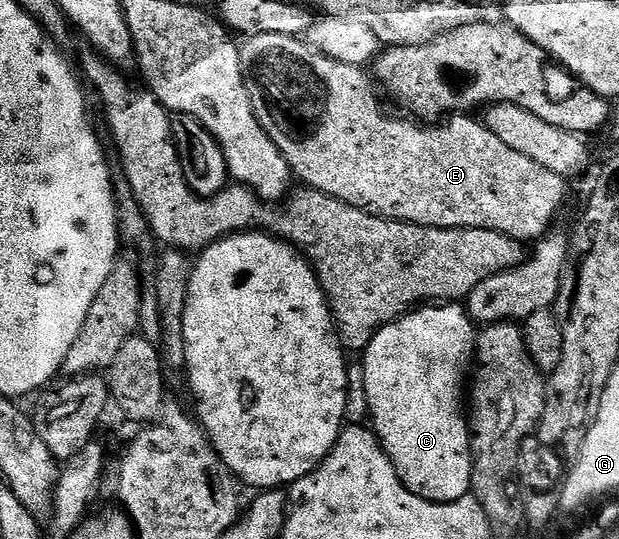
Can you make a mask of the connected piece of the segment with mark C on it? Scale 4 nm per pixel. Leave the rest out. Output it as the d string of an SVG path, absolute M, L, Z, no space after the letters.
M431 303L426 307L420 307L406 313L391 325L386 325L380 329L367 348L362 350L363 357L363 389L367 392L367 405L371 408L371 421L375 436L383 445L383 450L389 455L401 483L410 493L416 493L419 497L424 497L427 501L436 501L444 505L453 503L457 499L468 496L471 493L471 430L469 428L468 418L465 416L465 381L463 385L463 376L468 376L469 370L473 365L475 356L475 338L477 336L476 322L471 320L467 314L466 308L459 303Z

